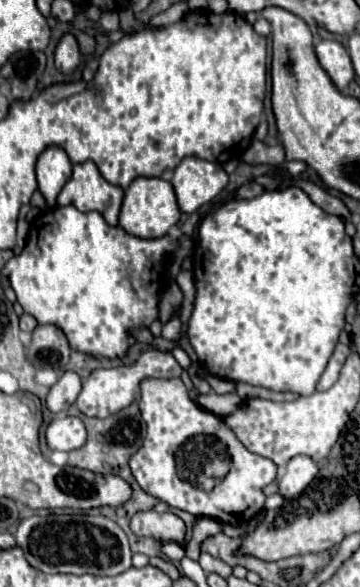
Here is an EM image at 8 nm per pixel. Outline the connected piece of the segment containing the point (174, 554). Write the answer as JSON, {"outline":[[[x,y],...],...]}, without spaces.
{"outline":[[[165,543],[165,545],[163,545],[163,553],[165,553],[171,561],[181,561],[181,559],[185,557],[183,547],[179,547],[177,543]]]}

